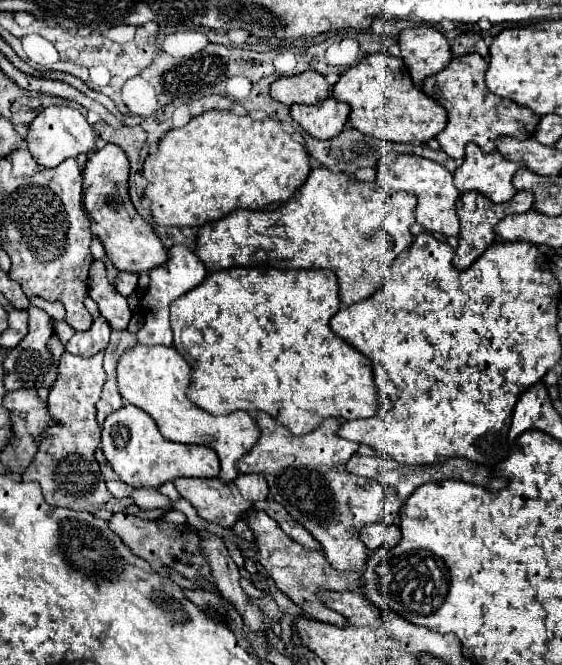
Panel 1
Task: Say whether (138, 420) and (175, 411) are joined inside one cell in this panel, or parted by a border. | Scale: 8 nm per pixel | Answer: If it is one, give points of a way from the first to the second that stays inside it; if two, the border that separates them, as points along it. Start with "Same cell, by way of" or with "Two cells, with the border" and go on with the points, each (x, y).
Two cells, with the border (125, 404), (135, 405), (142, 409), (142, 411), (146, 411), (154, 419), (160, 433), (166, 439), (183, 444), (205, 445), (214, 450)

